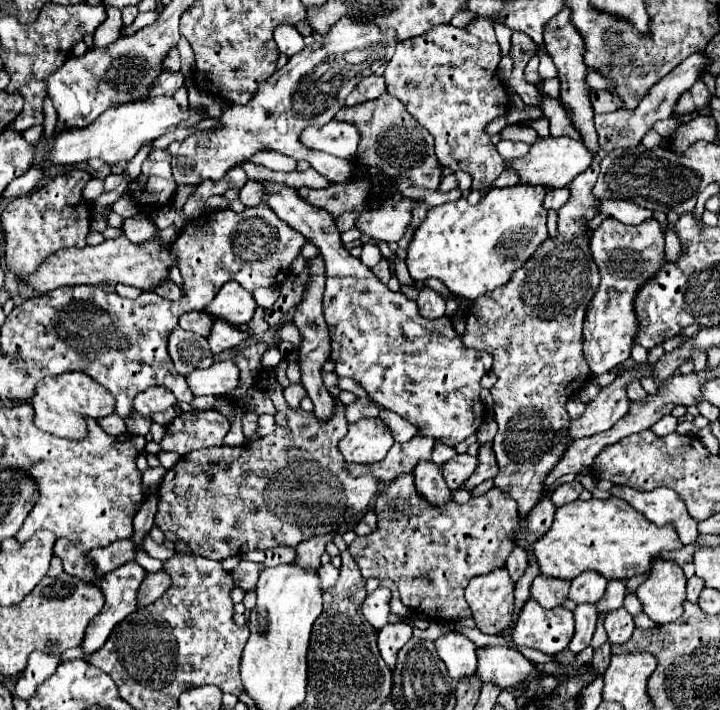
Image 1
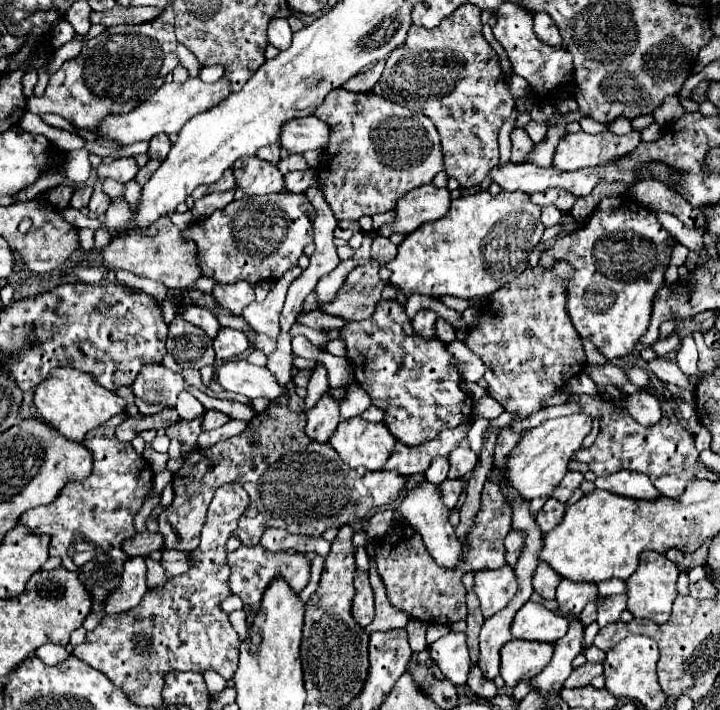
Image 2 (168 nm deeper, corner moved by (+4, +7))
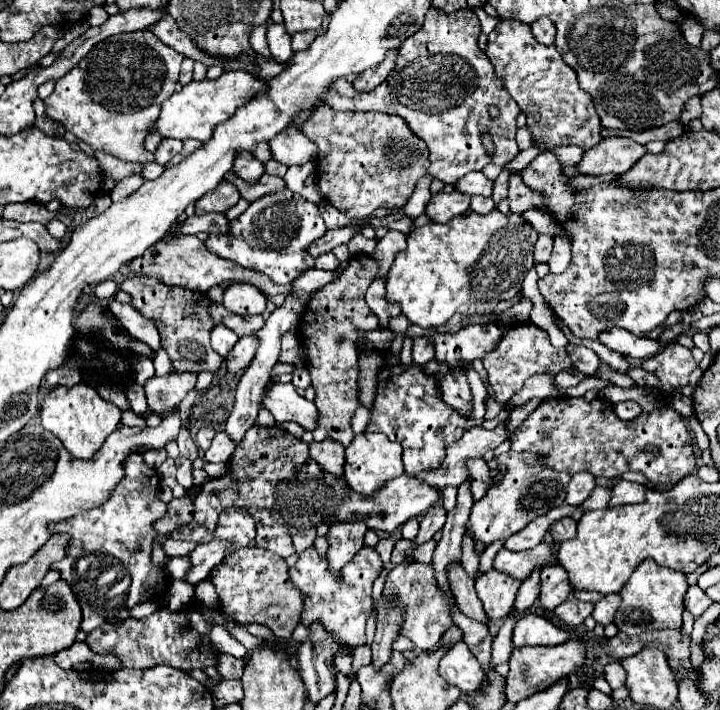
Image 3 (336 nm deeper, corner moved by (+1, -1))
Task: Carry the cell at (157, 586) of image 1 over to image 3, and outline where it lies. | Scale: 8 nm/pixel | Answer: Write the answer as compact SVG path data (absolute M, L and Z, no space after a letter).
M211 540L209 544L201 544L191 552L191 570L187 574L189 584L197 584L209 576L209 572L229 554L227 540Z

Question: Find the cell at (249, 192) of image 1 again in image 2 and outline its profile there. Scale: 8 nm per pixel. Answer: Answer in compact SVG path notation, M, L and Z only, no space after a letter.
M230 190L230 192L212 192L212 194L202 196L200 200L194 202L194 208L192 208L194 218L210 216L210 212L214 212L218 208L224 208L226 204L230 204L234 200L234 192L236 190Z

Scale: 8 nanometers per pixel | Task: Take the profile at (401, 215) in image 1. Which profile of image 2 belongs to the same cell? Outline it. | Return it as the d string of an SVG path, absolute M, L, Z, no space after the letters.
M426 184L422 188L414 188L414 192L408 192L398 200L394 206L394 220L390 224L384 224L380 230L382 236L390 234L408 234L414 228L422 226L424 222L438 220L446 214L450 208L450 190L448 188L436 188L432 184Z

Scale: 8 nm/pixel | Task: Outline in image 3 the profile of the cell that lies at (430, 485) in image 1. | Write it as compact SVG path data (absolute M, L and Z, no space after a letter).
M451 564L449 570L447 570L447 576L449 576L449 584L451 584L451 592L457 600L457 606L459 610L467 616L467 618L473 618L481 624L487 626L489 618L485 616L485 610L481 608L481 600L477 598L477 592L475 592L475 578L469 578L463 570L461 564Z

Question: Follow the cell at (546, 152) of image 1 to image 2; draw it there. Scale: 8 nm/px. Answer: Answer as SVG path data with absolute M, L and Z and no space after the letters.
M632 130L626 136L616 136L610 132L602 134L566 134L554 152L554 168L558 170L580 170L588 166L606 164L616 156L632 152L640 144L640 132Z

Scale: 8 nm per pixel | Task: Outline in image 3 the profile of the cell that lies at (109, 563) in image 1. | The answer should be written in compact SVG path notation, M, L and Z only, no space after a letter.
M167 540L165 544L163 544L163 548L165 548L165 552L167 552L167 556L187 556L189 552L193 552L193 548L195 548L195 544L193 542L181 542L181 540Z

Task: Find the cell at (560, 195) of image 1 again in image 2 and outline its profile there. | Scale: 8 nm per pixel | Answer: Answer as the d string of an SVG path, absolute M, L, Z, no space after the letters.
M546 206L546 208L542 208L542 222L544 222L544 226L554 226L554 224L558 224L558 220L562 218L562 210L558 210L558 208L554 208L554 206Z

